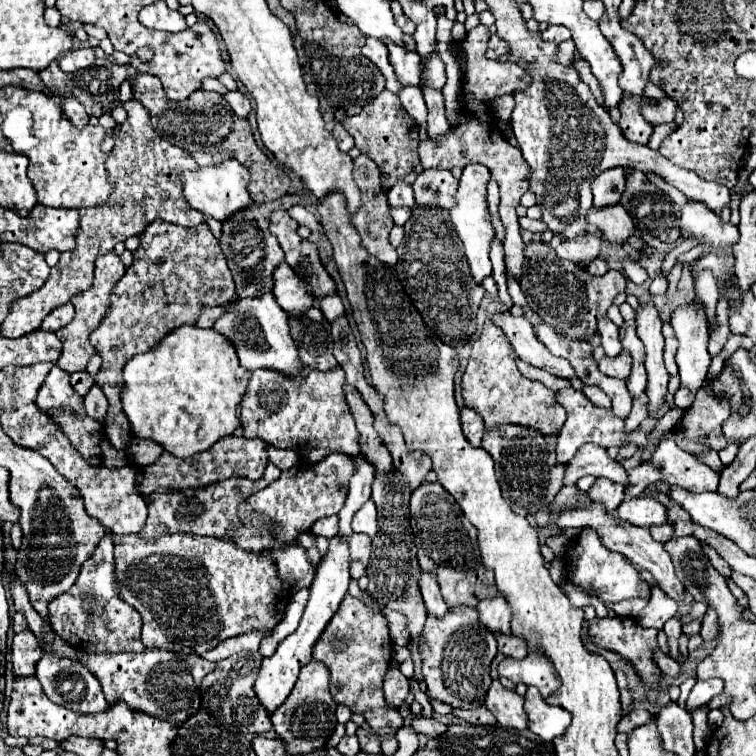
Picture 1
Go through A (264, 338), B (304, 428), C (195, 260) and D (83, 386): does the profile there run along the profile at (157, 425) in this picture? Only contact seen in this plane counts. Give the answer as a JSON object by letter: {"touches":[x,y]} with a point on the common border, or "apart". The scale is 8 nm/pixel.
{"A":{"touches":[233,348]},"B":{"touches":[241,400]},"C":{"touches":[124,378]},"D":"apart"}

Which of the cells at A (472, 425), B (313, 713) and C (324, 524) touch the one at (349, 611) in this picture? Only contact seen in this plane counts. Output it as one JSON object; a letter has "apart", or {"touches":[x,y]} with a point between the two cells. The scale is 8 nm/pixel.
{"A":"apart","B":{"touches":[329,679]},"C":"apart"}

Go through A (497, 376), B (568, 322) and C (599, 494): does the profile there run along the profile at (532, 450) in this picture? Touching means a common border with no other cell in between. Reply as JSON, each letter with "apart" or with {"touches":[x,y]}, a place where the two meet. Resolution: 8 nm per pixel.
{"A":{"touches":[518,425]},"B":"apart","C":"apart"}

